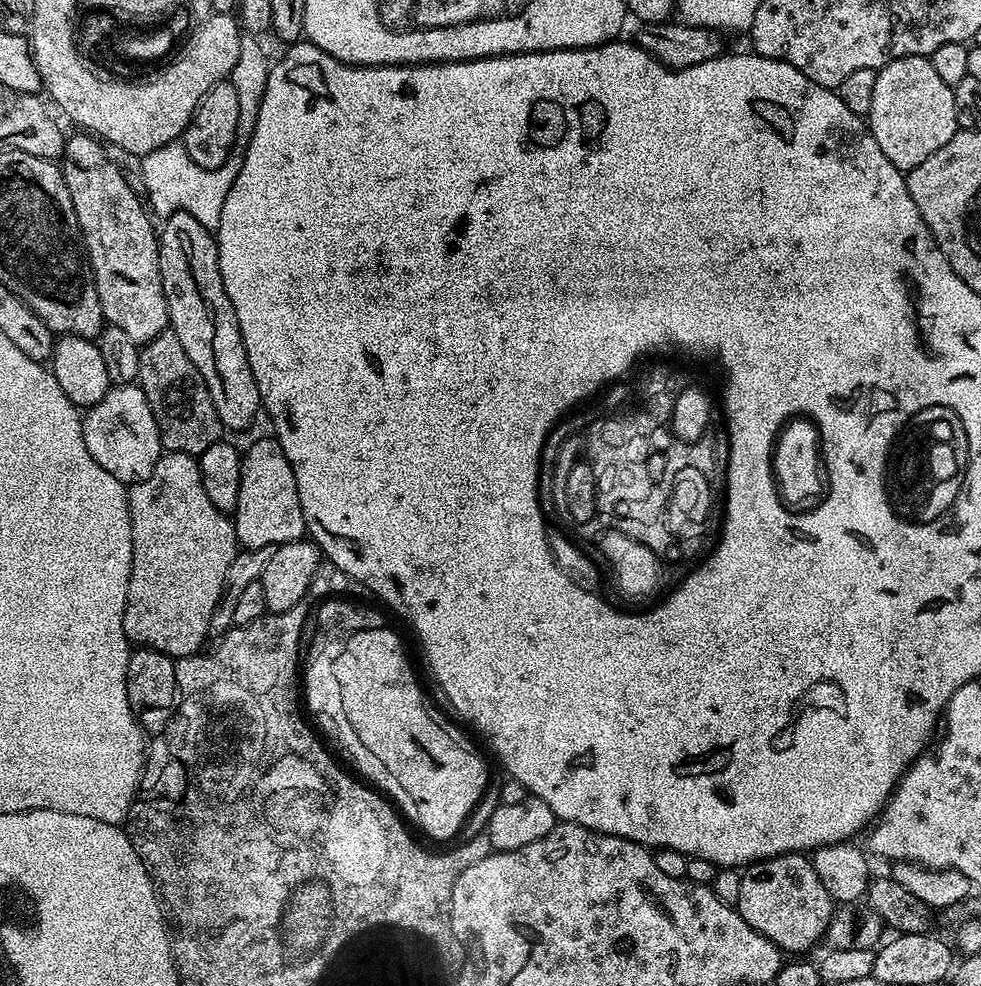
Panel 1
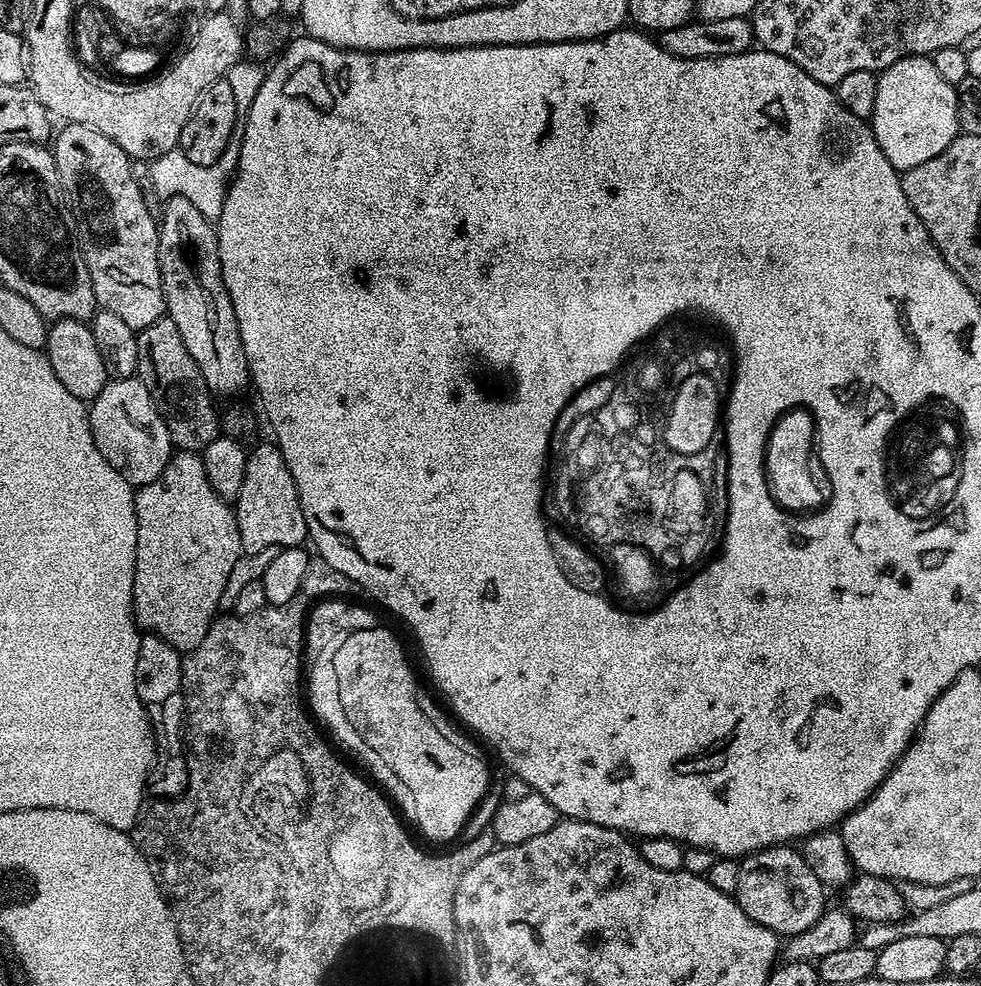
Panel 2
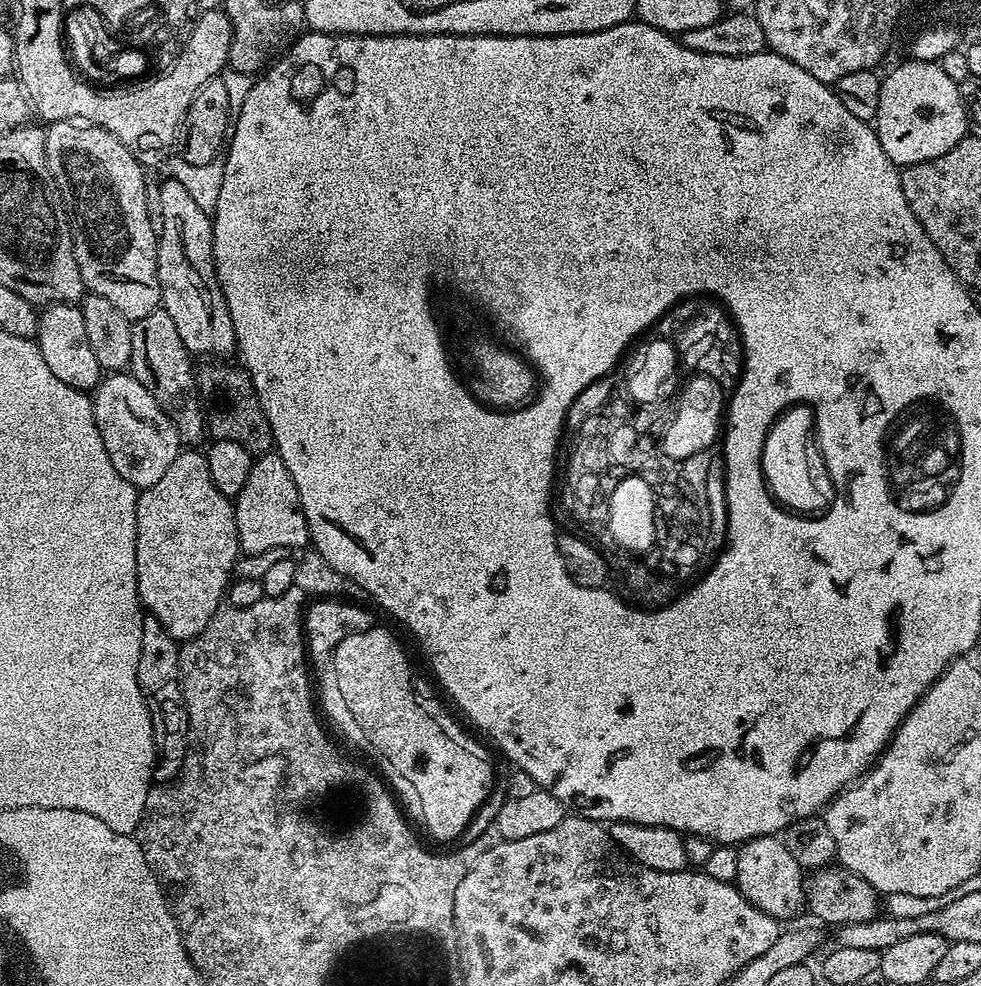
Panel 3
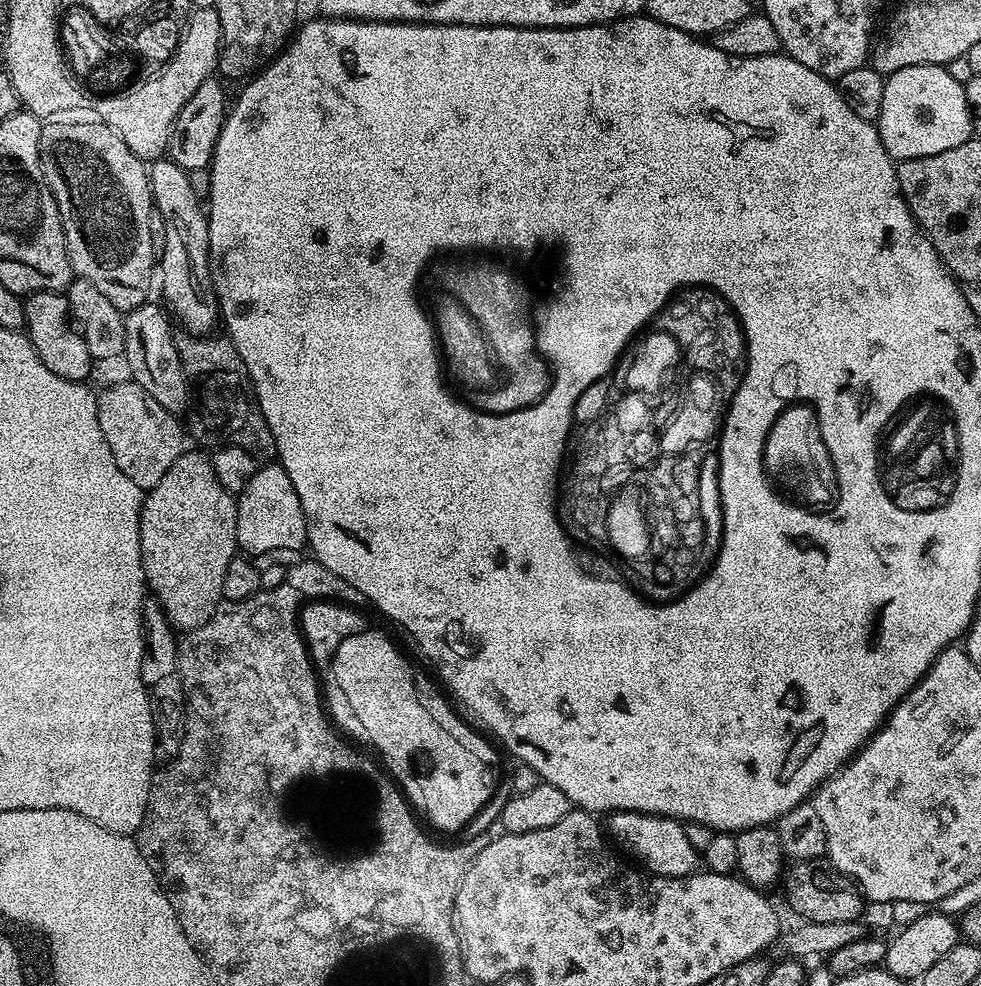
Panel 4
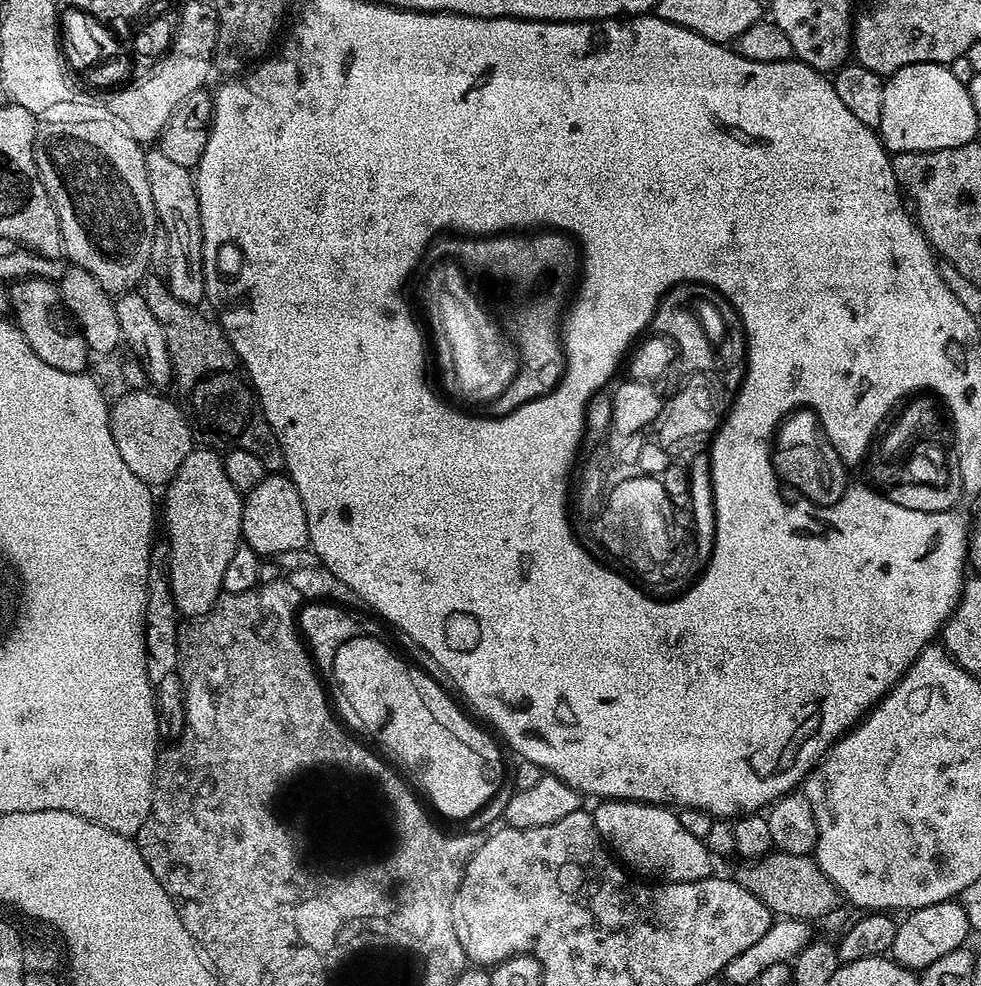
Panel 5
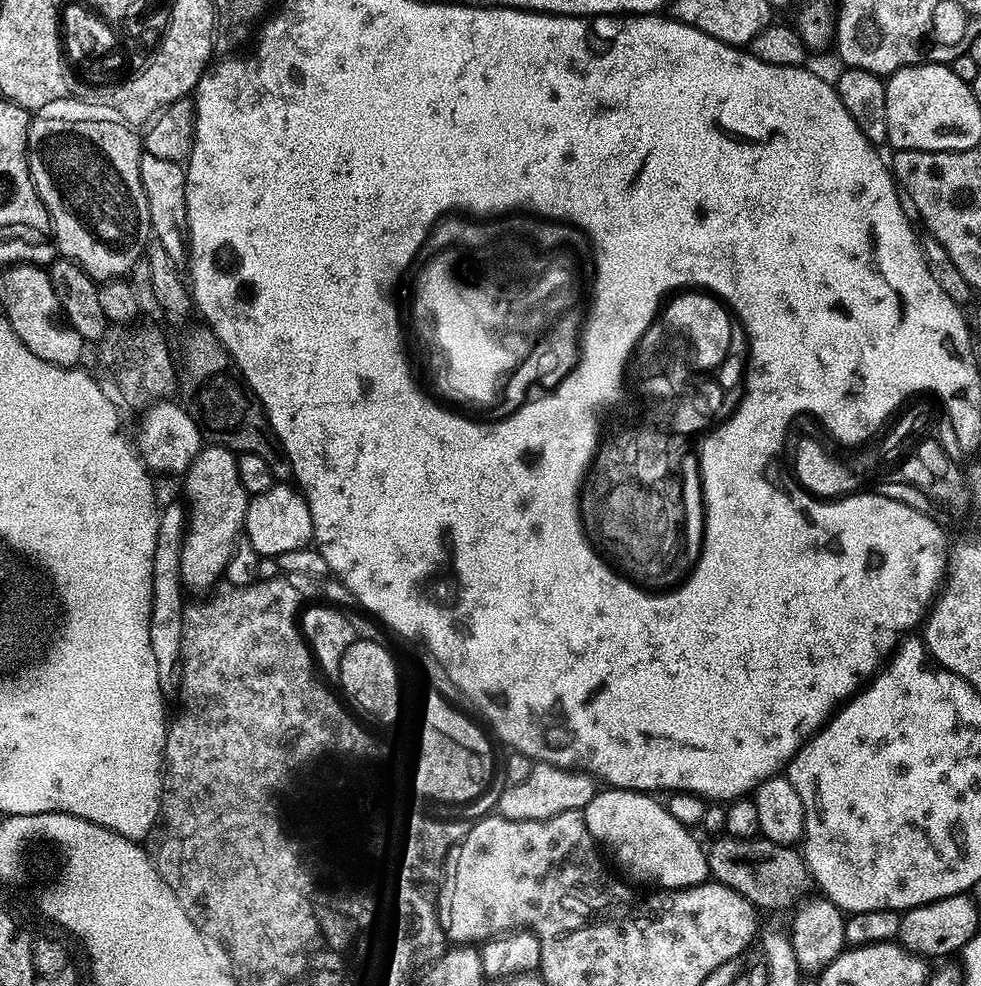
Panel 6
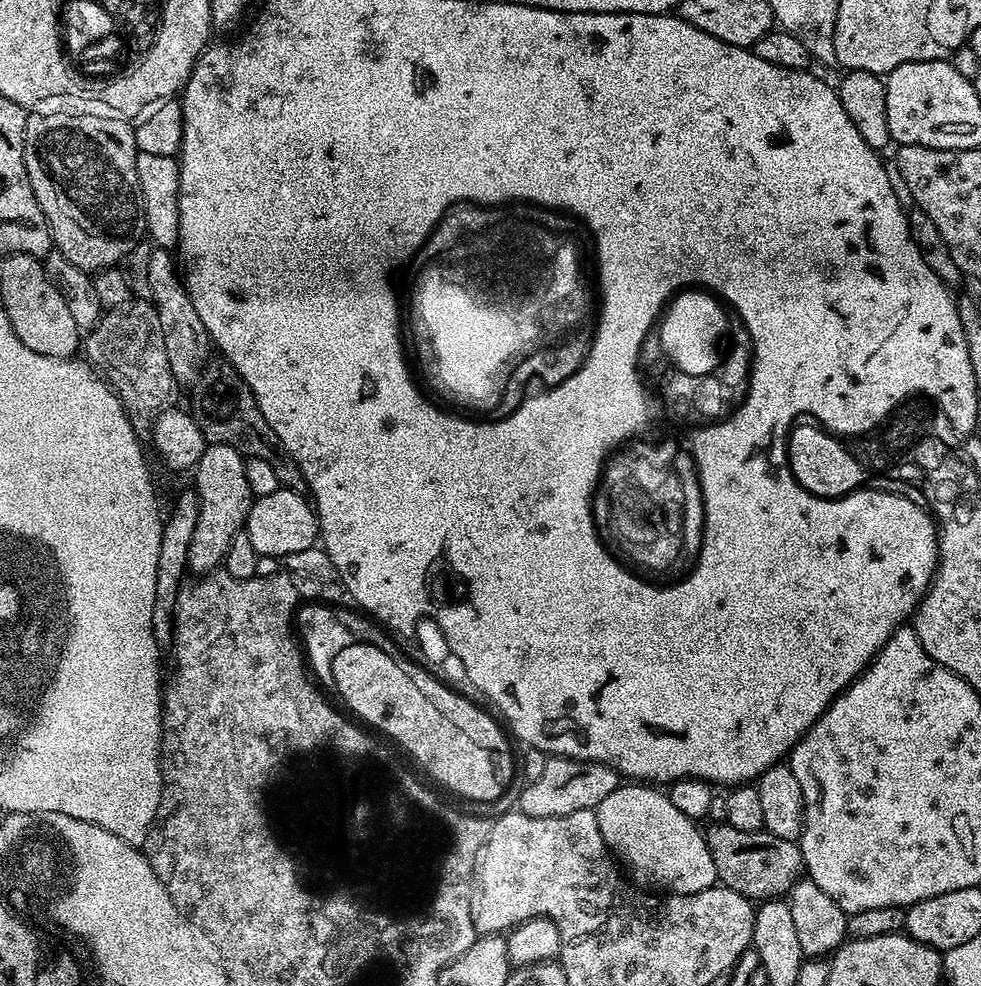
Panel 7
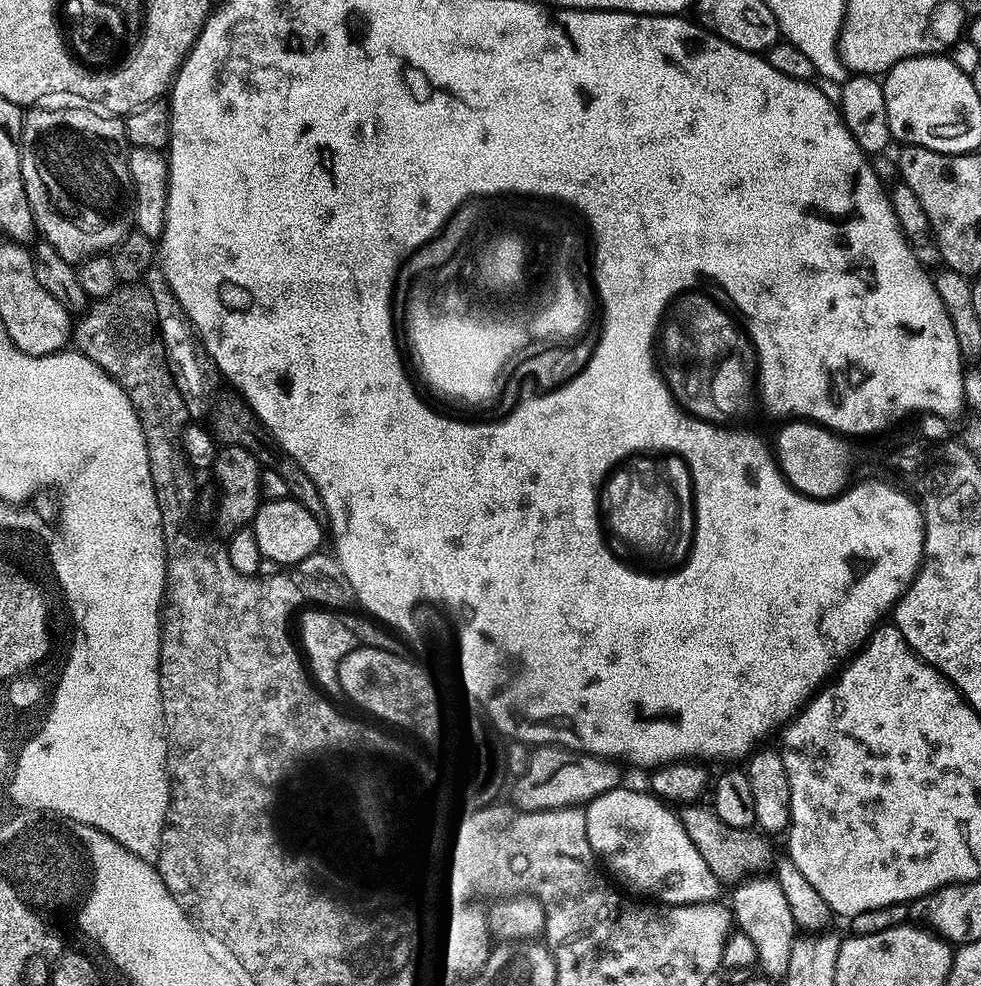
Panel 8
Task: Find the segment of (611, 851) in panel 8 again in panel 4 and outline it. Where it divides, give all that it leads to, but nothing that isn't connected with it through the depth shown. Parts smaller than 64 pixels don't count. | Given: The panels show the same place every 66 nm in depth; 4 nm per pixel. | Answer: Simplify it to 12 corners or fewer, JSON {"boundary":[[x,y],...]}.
{"boundary":[[607,817],[607,839],[645,873],[682,878],[698,853],[681,821]]}

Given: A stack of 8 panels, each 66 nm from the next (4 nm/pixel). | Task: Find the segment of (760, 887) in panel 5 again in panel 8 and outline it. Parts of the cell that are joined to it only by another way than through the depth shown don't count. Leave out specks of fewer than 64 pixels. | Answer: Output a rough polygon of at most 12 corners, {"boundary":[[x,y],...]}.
{"boundary":[[687,805],[683,828],[726,886],[773,867],[767,835]]}

